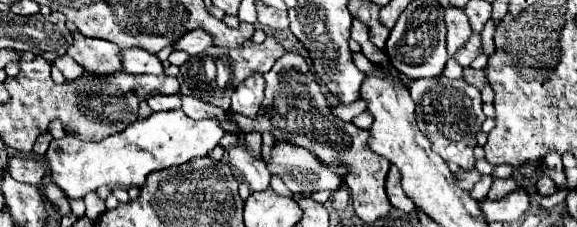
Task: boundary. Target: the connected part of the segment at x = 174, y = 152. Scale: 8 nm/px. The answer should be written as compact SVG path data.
M182 109L152 113L148 119L136 119L120 131L98 143L80 141L76 135L64 139L52 139L46 159L50 165L52 181L70 197L82 199L88 191L96 191L100 185L108 187L142 187L152 171L182 165L194 157L208 155L228 131L218 119L190 119Z

